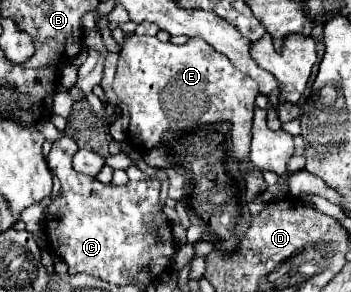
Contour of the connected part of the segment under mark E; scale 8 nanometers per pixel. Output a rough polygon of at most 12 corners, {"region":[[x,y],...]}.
{"region":[[132,34],[112,90],[128,138],[228,122],[246,168],[258,84],[200,38]]}

